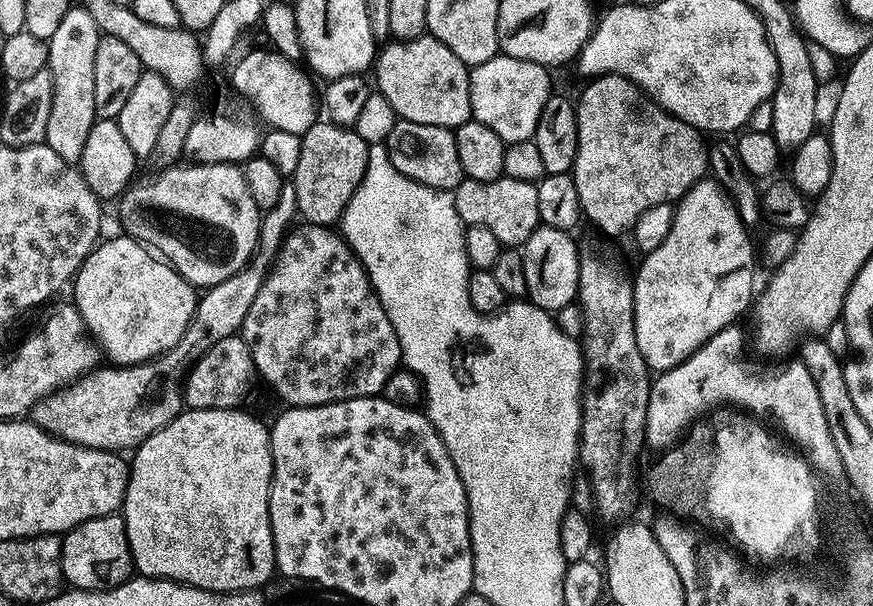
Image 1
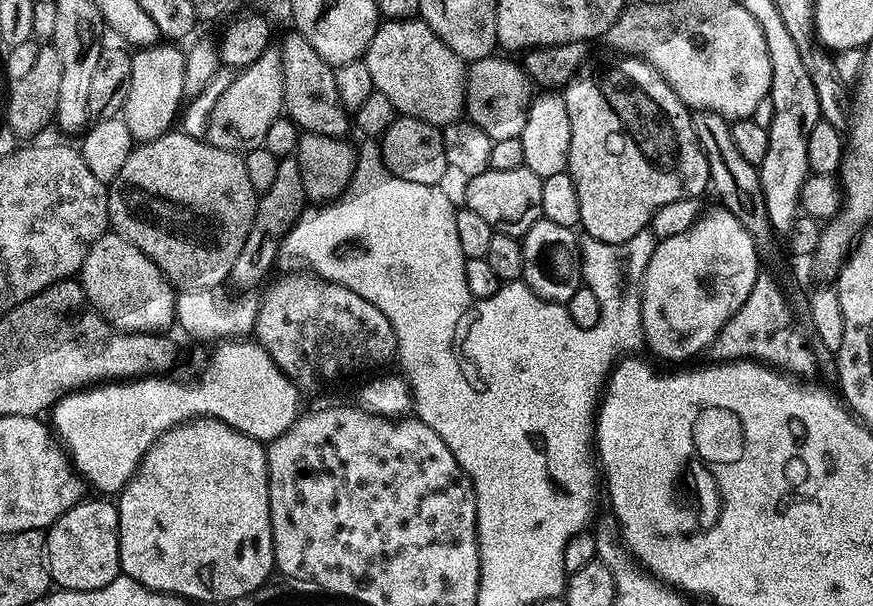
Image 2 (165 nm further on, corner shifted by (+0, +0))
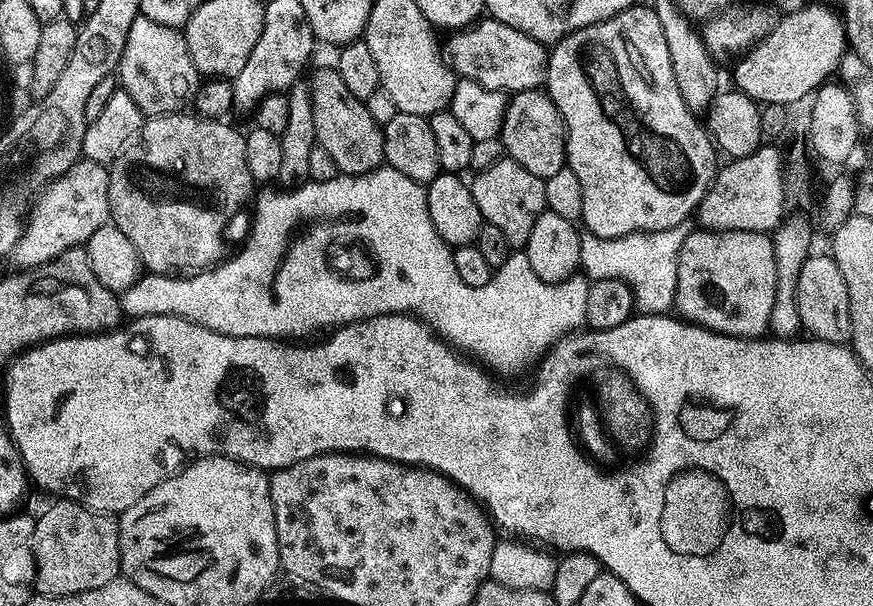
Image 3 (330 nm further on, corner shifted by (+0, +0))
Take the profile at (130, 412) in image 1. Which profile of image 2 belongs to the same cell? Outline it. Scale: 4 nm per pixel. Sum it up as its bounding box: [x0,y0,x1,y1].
[232,155,308,284]

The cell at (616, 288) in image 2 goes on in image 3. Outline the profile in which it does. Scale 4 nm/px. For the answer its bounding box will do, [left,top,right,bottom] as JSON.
[580,227,686,316]

